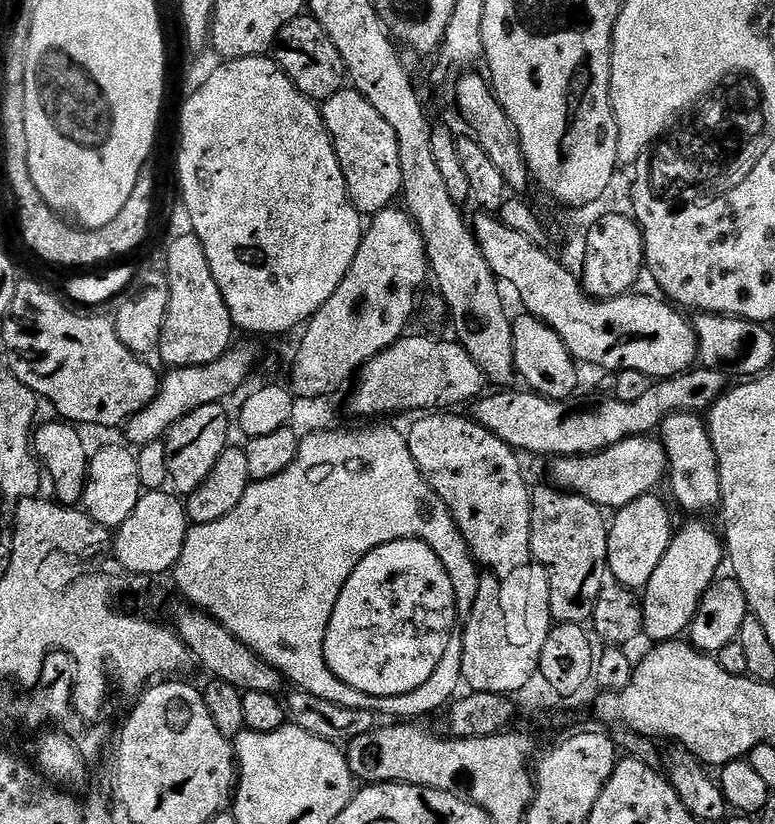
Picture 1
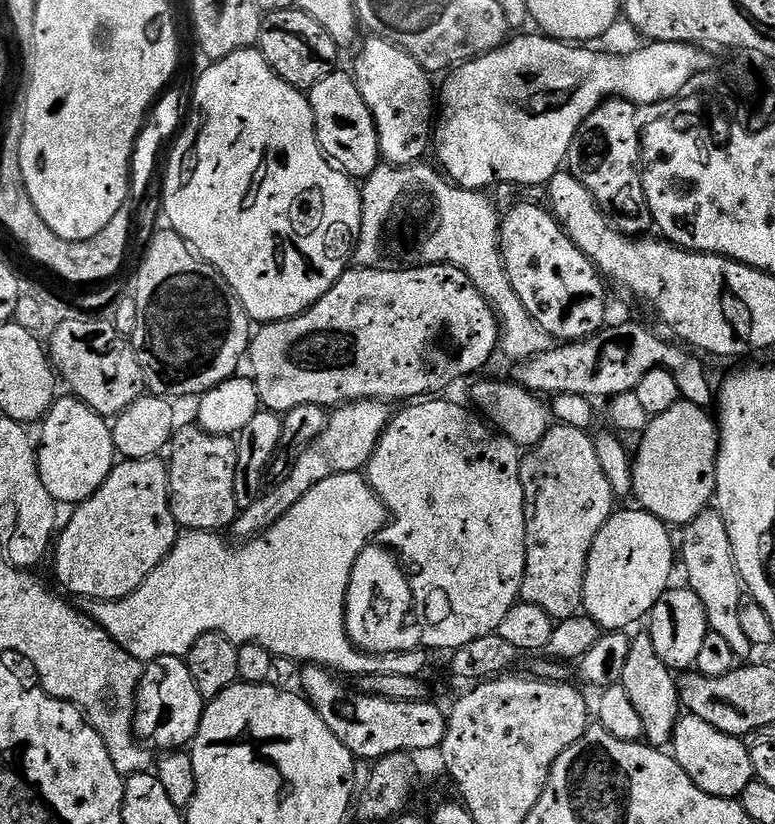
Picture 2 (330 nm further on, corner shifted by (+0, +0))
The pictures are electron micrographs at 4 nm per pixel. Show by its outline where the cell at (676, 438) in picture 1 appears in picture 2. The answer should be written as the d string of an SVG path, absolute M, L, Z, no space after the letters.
M709 506L698 518L683 525L685 538L678 549L678 560L684 563L684 572L688 575L687 587L692 589L698 598L702 598L702 606L706 606L706 618L709 629L718 634L733 648L738 658L748 658L754 649L750 638L742 631L738 610L745 599L746 592L740 582L738 566L734 562L734 546L730 542L730 534L726 534L726 522L722 522L715 507Z

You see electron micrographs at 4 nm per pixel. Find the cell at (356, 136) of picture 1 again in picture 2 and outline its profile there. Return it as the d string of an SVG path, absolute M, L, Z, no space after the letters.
M337 70L307 89L306 95L314 114L316 137L321 150L341 172L357 182L363 181L379 167L382 157L376 123L355 79L349 73L347 76L343 70Z

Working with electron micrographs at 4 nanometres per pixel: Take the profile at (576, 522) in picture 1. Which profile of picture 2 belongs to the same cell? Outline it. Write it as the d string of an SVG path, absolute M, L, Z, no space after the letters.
M557 423L521 459L525 497L536 496L526 530L526 570L520 600L546 610L559 622L577 615L584 602L584 579L598 530L614 511L610 482L598 461L595 439L585 429Z

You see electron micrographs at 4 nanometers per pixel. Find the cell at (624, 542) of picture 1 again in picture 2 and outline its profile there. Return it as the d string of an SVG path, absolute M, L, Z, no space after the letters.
M613 511L590 550L582 608L604 632L622 632L643 621L673 583L674 549L669 525L646 511L635 511Z

